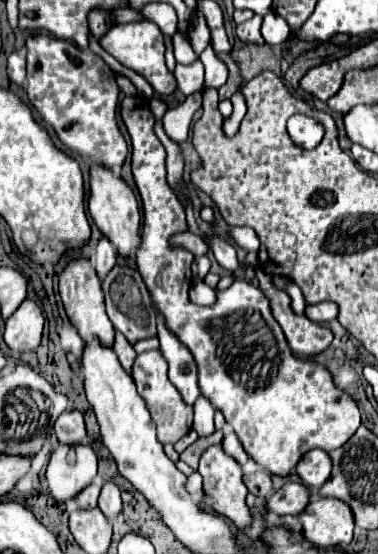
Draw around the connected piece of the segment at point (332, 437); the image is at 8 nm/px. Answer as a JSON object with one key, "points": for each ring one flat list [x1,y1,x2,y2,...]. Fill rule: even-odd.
{"points":[[125,96,121,100,121,118,123,118,123,124,127,126,127,132,131,138,131,146,133,146,131,168,133,168,133,178,135,178,135,184,137,184,137,190,139,190,141,202,143,202,143,234,141,234,143,242,137,250,139,274,141,274,145,286,149,288,149,294,151,294,157,310,165,318,167,328,193,354,193,358,197,362,197,370,199,370,201,394,207,400,211,400,211,404,215,408,219,408,223,412,227,424,231,424,235,428,235,434,239,436,245,452,271,474,287,476,291,472,291,468,295,468,299,458,313,448,321,448,325,452,331,452,331,450,343,446,361,424,359,408,357,408,355,400,333,384,327,368,323,368,317,362,301,360,289,350,289,344,287,344,279,324,271,316,269,300,261,294,261,290,257,286,253,286,245,280,235,280,227,290,217,292,217,304,213,304,209,308,189,302,187,290,191,288,191,278,193,278,193,274,191,274,193,254,189,254,187,250,177,250,177,248,169,246,169,236,187,228,185,210,179,204,177,196,173,194,171,186,167,184,165,148,153,132,155,120,153,120,153,114,151,114,147,100,139,98,139,102,135,102,135,108,133,108,133,98],[227,316,229,316,229,354,221,352,221,348,213,340,213,324,211,324,213,320,221,320]]}

